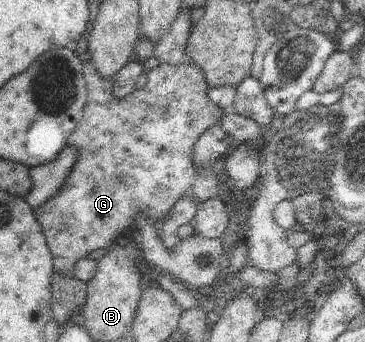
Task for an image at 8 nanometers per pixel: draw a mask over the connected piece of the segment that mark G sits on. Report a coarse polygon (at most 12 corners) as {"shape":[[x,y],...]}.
{"shape":[[90,60],[67,141],[81,151],[34,210],[54,271],[134,214],[225,195],[193,145],[227,113],[200,66],[163,62],[113,97]]}

